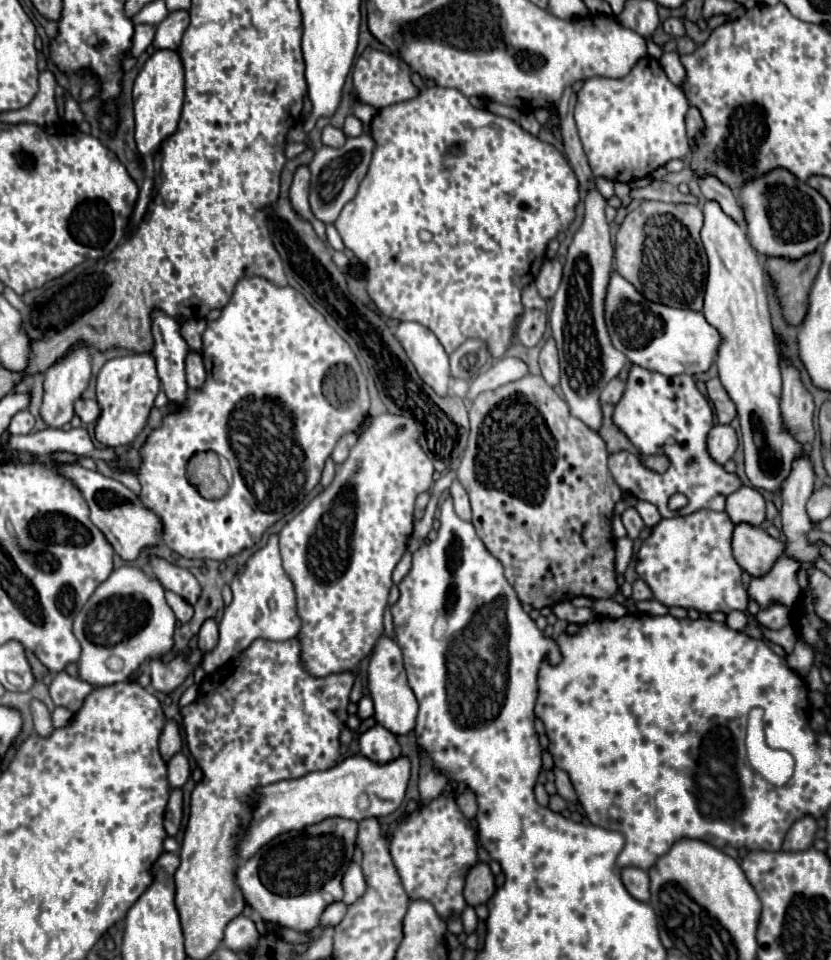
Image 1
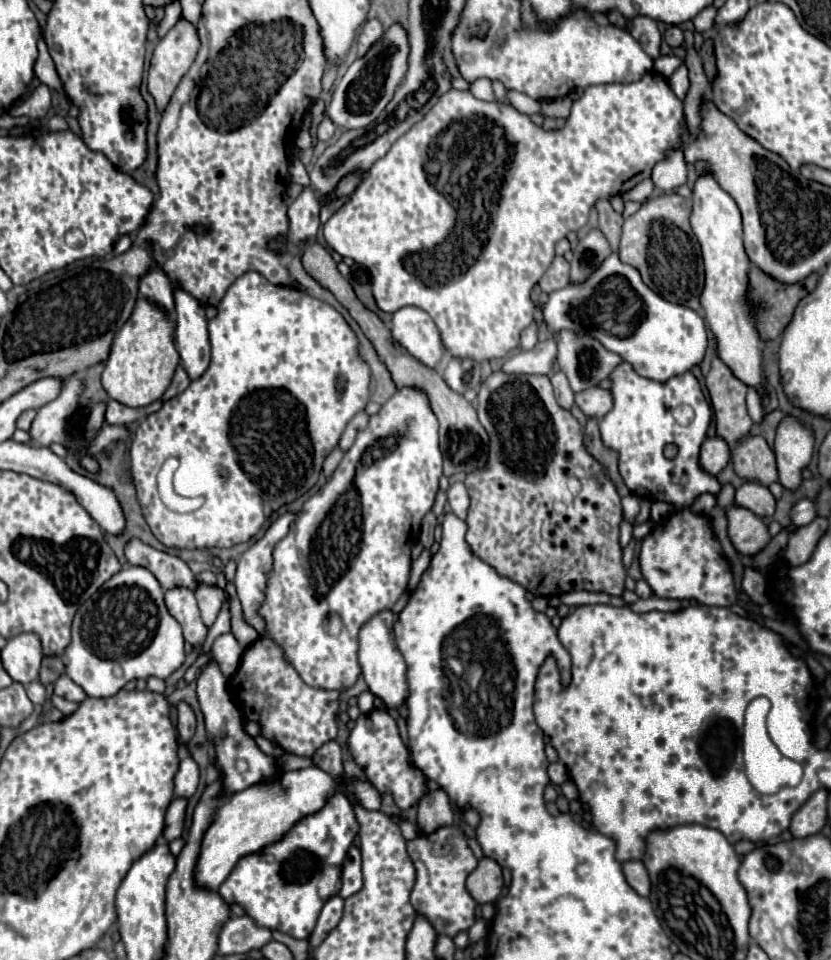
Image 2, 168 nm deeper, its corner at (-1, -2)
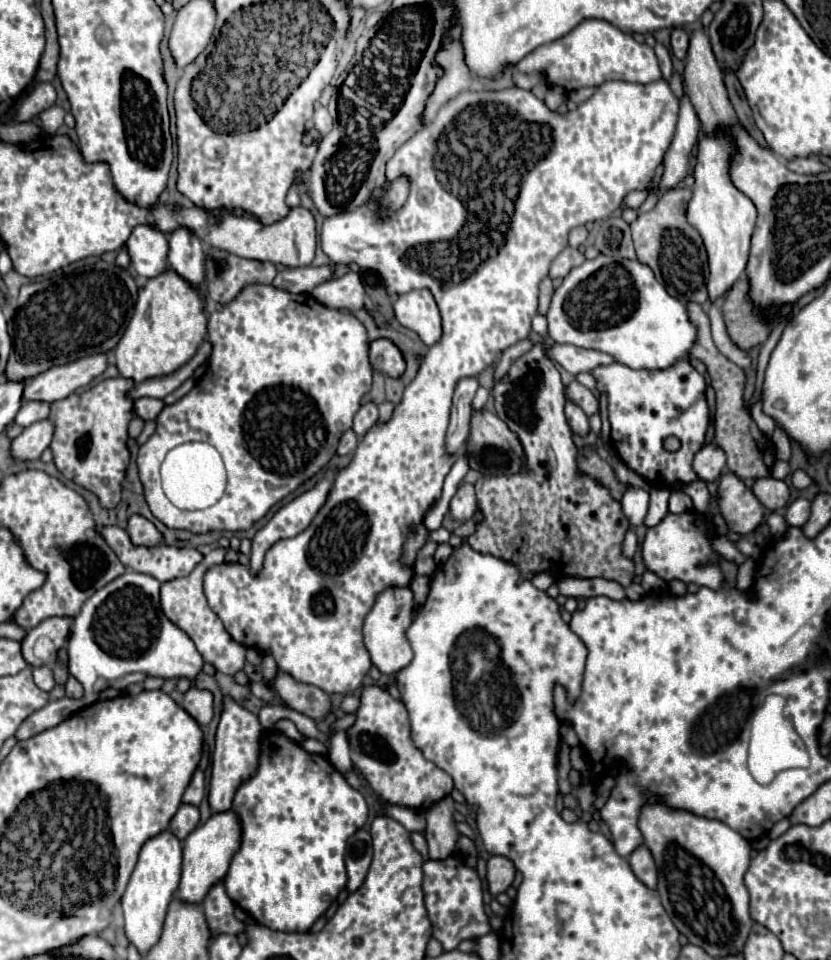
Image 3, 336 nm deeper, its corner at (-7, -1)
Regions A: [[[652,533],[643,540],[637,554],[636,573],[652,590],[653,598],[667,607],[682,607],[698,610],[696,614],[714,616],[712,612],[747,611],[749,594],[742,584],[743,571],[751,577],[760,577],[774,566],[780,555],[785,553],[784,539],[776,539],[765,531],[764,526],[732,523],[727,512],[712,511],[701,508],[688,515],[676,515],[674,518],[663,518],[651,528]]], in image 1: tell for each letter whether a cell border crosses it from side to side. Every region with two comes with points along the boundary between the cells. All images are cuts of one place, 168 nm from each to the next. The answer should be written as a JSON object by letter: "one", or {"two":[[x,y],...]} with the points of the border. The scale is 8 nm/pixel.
{"A":{"two":[[735,524],[731,533],[731,550],[735,561],[743,570]]}}

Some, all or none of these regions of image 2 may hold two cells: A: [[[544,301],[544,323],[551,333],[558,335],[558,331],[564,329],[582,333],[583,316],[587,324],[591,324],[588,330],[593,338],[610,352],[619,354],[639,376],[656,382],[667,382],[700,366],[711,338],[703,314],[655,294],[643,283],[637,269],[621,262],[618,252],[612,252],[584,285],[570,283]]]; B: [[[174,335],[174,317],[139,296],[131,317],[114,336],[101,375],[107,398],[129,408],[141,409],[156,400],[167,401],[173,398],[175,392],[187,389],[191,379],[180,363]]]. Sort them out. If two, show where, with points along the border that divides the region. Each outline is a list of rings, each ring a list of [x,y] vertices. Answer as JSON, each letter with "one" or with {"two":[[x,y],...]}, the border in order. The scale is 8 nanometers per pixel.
{"A":"one","B":{"two":[[179,362],[174,368],[170,382],[161,396],[162,398]]}}

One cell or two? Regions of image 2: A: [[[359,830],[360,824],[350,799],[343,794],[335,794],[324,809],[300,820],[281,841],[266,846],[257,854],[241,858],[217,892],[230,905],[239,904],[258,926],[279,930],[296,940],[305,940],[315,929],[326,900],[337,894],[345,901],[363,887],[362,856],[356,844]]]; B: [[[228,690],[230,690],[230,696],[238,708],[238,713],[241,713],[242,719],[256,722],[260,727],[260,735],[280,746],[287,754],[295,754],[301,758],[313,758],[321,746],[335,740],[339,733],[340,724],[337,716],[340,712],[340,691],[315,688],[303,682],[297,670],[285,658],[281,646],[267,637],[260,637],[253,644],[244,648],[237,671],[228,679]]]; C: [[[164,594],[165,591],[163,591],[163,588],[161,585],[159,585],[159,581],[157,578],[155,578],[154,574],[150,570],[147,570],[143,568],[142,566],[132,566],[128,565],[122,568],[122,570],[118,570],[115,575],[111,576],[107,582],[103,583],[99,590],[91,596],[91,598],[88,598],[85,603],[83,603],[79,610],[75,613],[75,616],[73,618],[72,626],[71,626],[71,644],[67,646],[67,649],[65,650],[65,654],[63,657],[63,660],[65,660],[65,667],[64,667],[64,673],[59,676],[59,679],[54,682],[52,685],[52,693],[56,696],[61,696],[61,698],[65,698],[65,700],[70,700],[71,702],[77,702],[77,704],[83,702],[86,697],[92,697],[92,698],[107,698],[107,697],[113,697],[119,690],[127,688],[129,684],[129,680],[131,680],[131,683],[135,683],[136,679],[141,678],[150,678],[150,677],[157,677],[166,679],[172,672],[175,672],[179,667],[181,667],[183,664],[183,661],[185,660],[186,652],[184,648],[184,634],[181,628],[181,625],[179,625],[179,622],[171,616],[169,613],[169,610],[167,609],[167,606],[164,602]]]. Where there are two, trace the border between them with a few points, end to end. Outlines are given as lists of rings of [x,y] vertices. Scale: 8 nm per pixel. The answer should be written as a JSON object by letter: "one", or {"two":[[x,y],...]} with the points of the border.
{"A":{"two":[[355,844],[346,852],[342,862],[339,894]]},"B":"one","C":{"two":[[63,673],[66,673],[87,696]]}}

